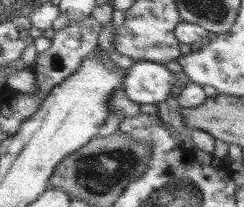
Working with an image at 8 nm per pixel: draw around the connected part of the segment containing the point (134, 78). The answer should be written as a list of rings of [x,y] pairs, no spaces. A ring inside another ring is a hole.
[[[145,60],[131,64],[122,85],[129,101],[149,105],[159,104],[178,87],[179,82],[163,65]]]

